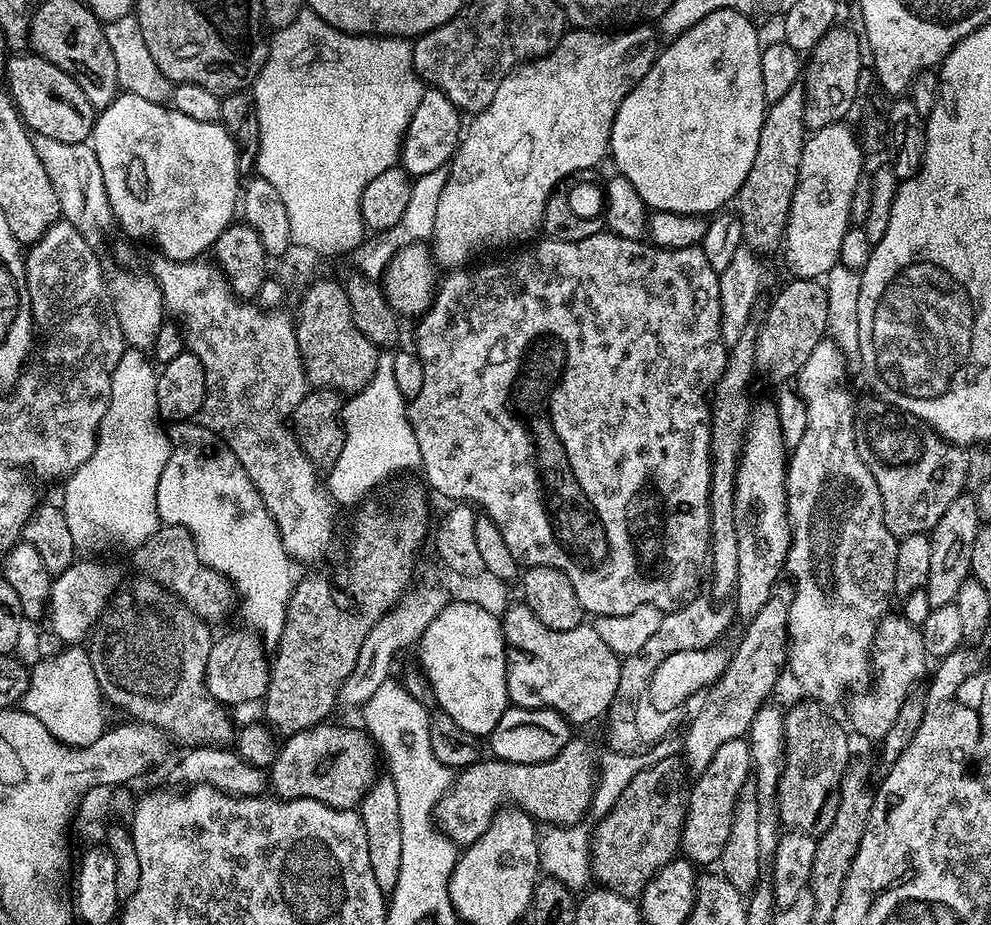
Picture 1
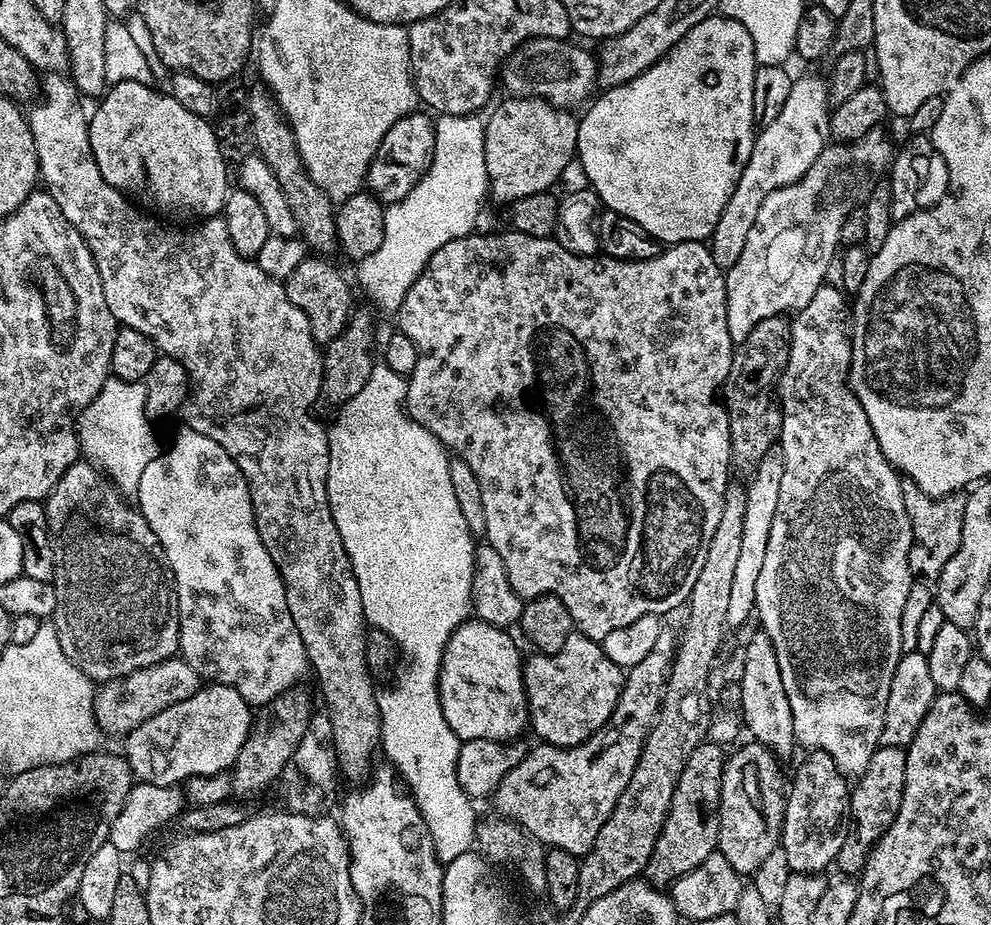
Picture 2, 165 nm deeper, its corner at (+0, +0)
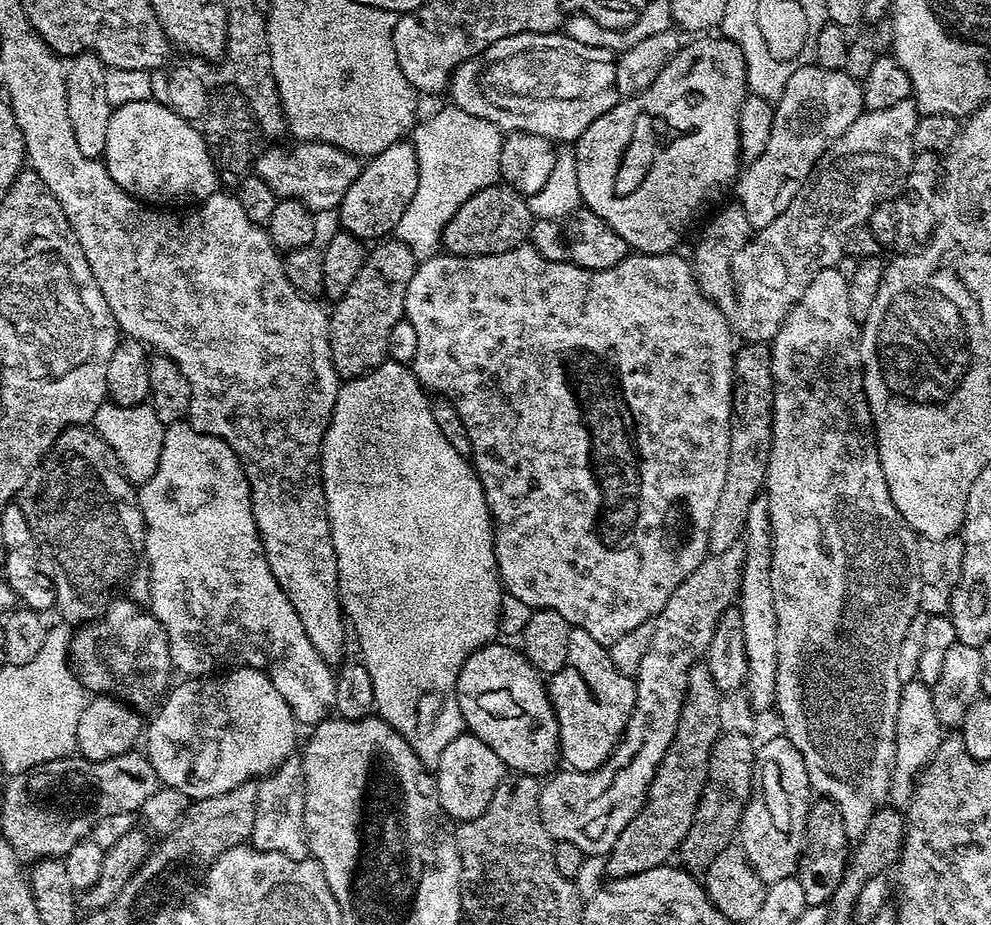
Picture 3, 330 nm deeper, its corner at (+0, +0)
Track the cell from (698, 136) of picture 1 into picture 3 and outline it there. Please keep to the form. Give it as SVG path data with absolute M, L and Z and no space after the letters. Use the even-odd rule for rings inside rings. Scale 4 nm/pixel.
M708 34L703 38L692 38L676 51L668 59L661 72L648 83L647 88L637 92L634 96L629 96L621 100L618 106L614 106L606 114L602 114L580 135L579 140L575 141L574 151L576 154L576 169L578 170L578 190L583 207L589 208L598 217L604 219L614 231L616 231L625 242L629 249L635 250L640 254L658 256L668 254L672 248L684 236L684 231L692 224L692 219L727 186L728 183L737 179L738 173L742 168L740 158L740 147L738 146L738 114L742 110L742 102L746 93L749 91L748 79L746 78L746 64L744 55L740 47L732 40L720 34Z

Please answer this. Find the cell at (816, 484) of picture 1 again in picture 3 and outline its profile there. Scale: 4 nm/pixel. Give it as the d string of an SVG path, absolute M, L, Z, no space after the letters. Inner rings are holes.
M835 266L823 268L816 277L806 286L806 290L800 295L800 301L788 311L788 316L782 322L778 334L770 342L772 350L772 449L768 455L768 479L766 481L766 495L769 498L770 526L772 527L773 562L770 567L770 583L774 594L774 607L778 622L778 650L777 650L777 690L775 711L780 711L780 720L784 723L783 735L802 754L802 762L806 766L808 780L812 784L813 793L819 794L823 799L829 800L842 814L844 829L849 841L859 840L866 830L870 818L888 800L888 787L890 786L890 774L894 766L894 746L896 745L896 723L898 722L898 702L900 701L901 682L898 678L898 646L902 646L902 638L906 638L906 630L910 622L920 612L920 579L918 578L918 562L916 561L917 535L912 531L902 518L902 514L894 506L890 498L890 490L886 486L886 474L882 474L882 462L876 449L876 430L872 426L872 415L868 409L868 400L864 396L864 367L862 366L862 354L860 353L860 324L850 314L850 301L848 298L848 278L838 274Z

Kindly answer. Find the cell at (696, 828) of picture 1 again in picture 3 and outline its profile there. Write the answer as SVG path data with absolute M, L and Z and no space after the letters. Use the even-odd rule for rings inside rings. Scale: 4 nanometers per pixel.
M777 734L773 740L757 747L755 779L758 783L753 787L740 819L738 847L744 852L749 866L767 886L782 882L782 878L797 875L800 854L805 851L808 806L814 793L802 762L802 754L798 754L798 750L783 734Z

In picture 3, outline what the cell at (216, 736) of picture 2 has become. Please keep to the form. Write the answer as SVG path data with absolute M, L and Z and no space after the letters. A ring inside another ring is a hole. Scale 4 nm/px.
M234 668L225 671L223 674L213 674L203 678L188 678L180 683L184 684L178 685L177 688L175 685L163 697L162 703L164 705L157 710L156 717L152 720L152 725L149 723L146 728L146 740L148 738L146 755L149 762L154 766L157 781L163 787L182 790L182 794L186 794L189 801L192 802L214 798L215 796L221 796L230 790L234 790L239 784L246 784L255 781L257 778L267 776L269 773L275 771L284 760L289 759L293 755L292 747L296 744L296 731L298 731L296 719L290 710L290 706L286 706L286 698L282 698L282 694L278 694L278 690L274 690L274 686L265 672L259 672L253 668Z

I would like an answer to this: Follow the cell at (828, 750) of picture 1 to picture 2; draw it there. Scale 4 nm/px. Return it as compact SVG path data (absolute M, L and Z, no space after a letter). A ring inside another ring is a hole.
M815 750L807 753L808 757L801 762L790 776L790 787L786 792L784 802L784 824L778 830L778 844L784 848L784 860L793 873L827 873L836 863L836 854L842 850L842 842L848 833L848 798L850 784L844 773L840 772L836 763L825 752Z

